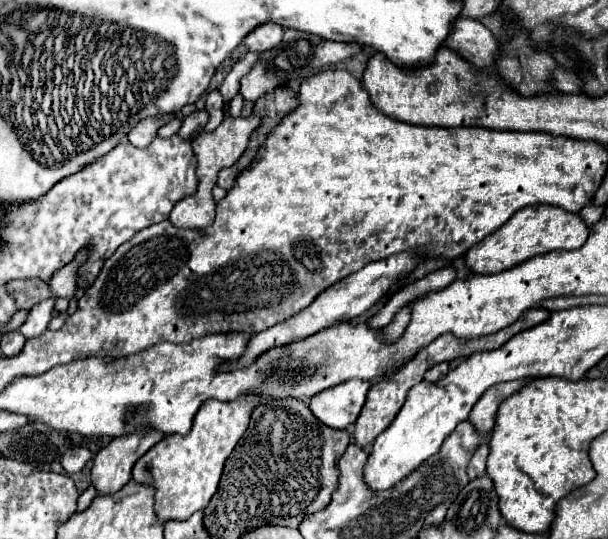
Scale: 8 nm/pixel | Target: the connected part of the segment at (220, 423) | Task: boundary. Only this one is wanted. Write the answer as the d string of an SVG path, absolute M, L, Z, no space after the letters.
M245 394L233 402L209 398L201 404L197 418L193 418L191 432L185 436L173 434L155 444L133 466L133 480L155 486L155 512L159 520L187 520L197 510L203 510L217 492L223 464L245 434L251 412L261 402L259 394Z

